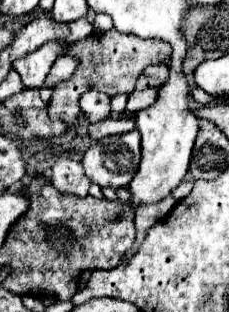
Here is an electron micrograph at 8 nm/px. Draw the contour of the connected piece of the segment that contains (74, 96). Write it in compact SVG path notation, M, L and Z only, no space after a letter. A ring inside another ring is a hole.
M112 29L112 31L100 33L100 35L94 33L92 37L86 37L84 41L76 43L68 51L68 55L78 57L80 65L68 81L54 85L54 95L52 95L47 109L49 110L49 117L60 119L72 127L80 115L78 99L84 91L98 89L98 91L108 93L110 97L116 93L128 93L130 95L134 91L134 83L136 83L142 69L146 69L148 65L156 65L156 63L168 65L170 45L166 41L160 41L160 39L142 39L142 37L124 35L124 33L118 33L116 29Z

